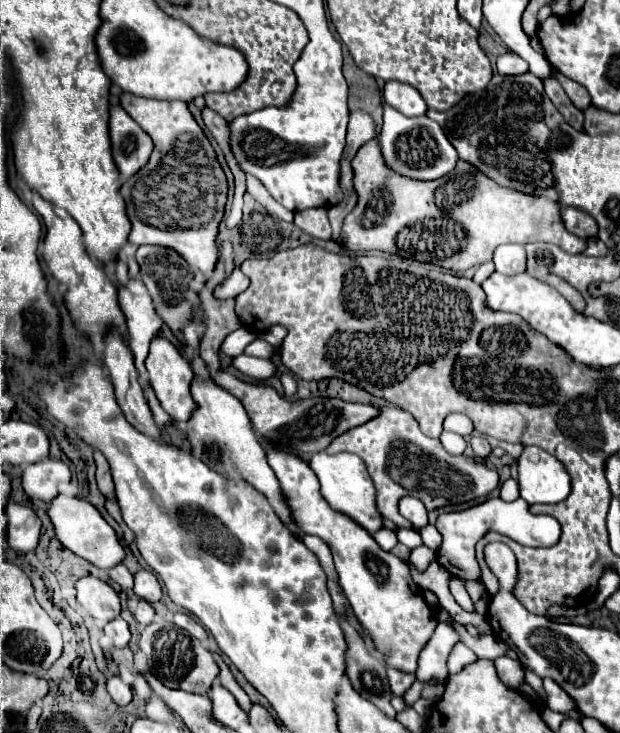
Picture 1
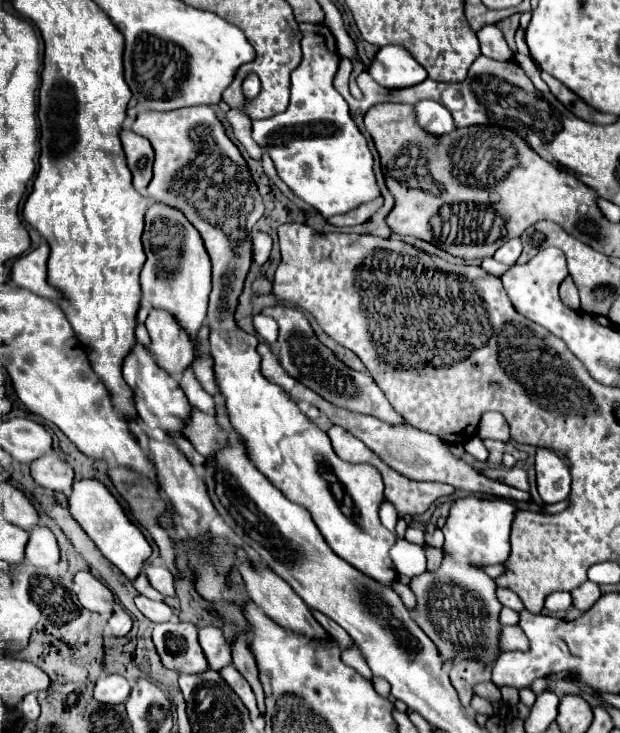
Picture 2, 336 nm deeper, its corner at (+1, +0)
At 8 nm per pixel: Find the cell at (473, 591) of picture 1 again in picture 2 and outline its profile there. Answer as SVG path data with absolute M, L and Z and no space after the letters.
M503 607L499 615L499 621L502 626L517 625L519 621L519 613L508 607Z

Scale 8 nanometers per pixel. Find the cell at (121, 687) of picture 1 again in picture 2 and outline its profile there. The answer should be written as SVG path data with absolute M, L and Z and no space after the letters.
M106 675L106 677L98 679L96 689L94 689L94 697L100 703L116 705L116 703L124 703L128 699L130 691L132 691L132 687L122 675Z

